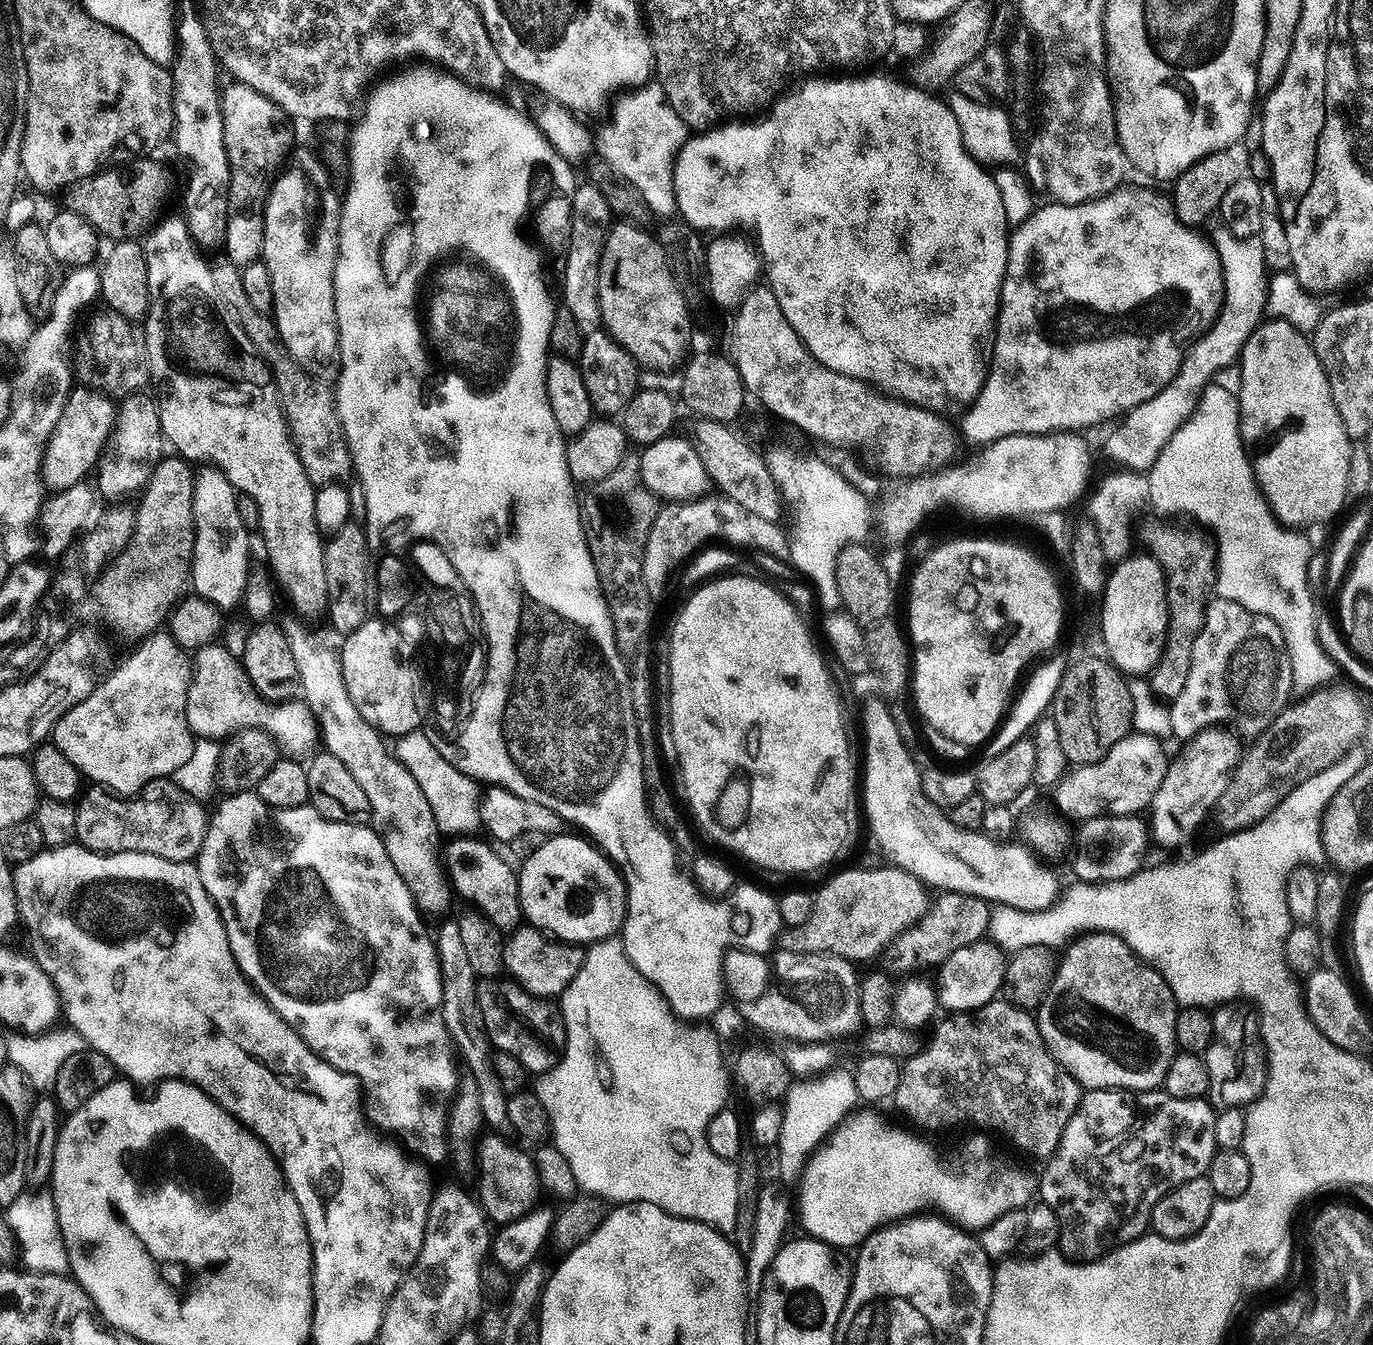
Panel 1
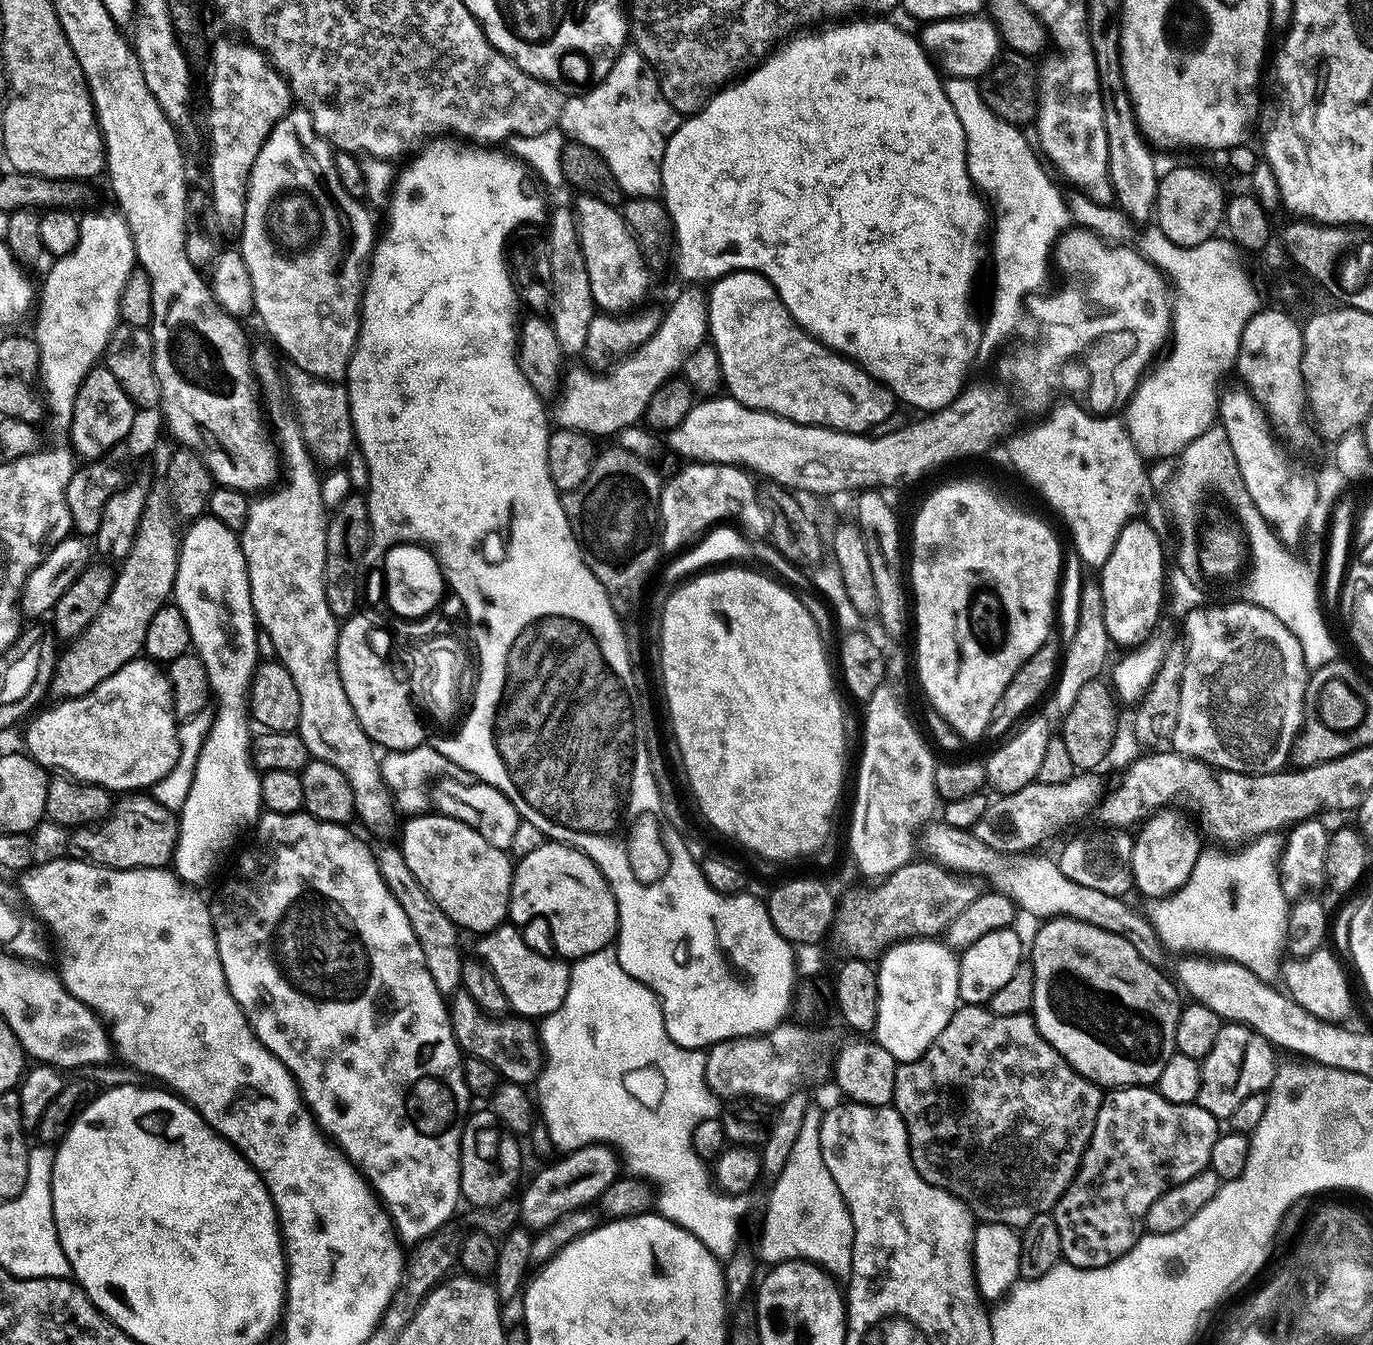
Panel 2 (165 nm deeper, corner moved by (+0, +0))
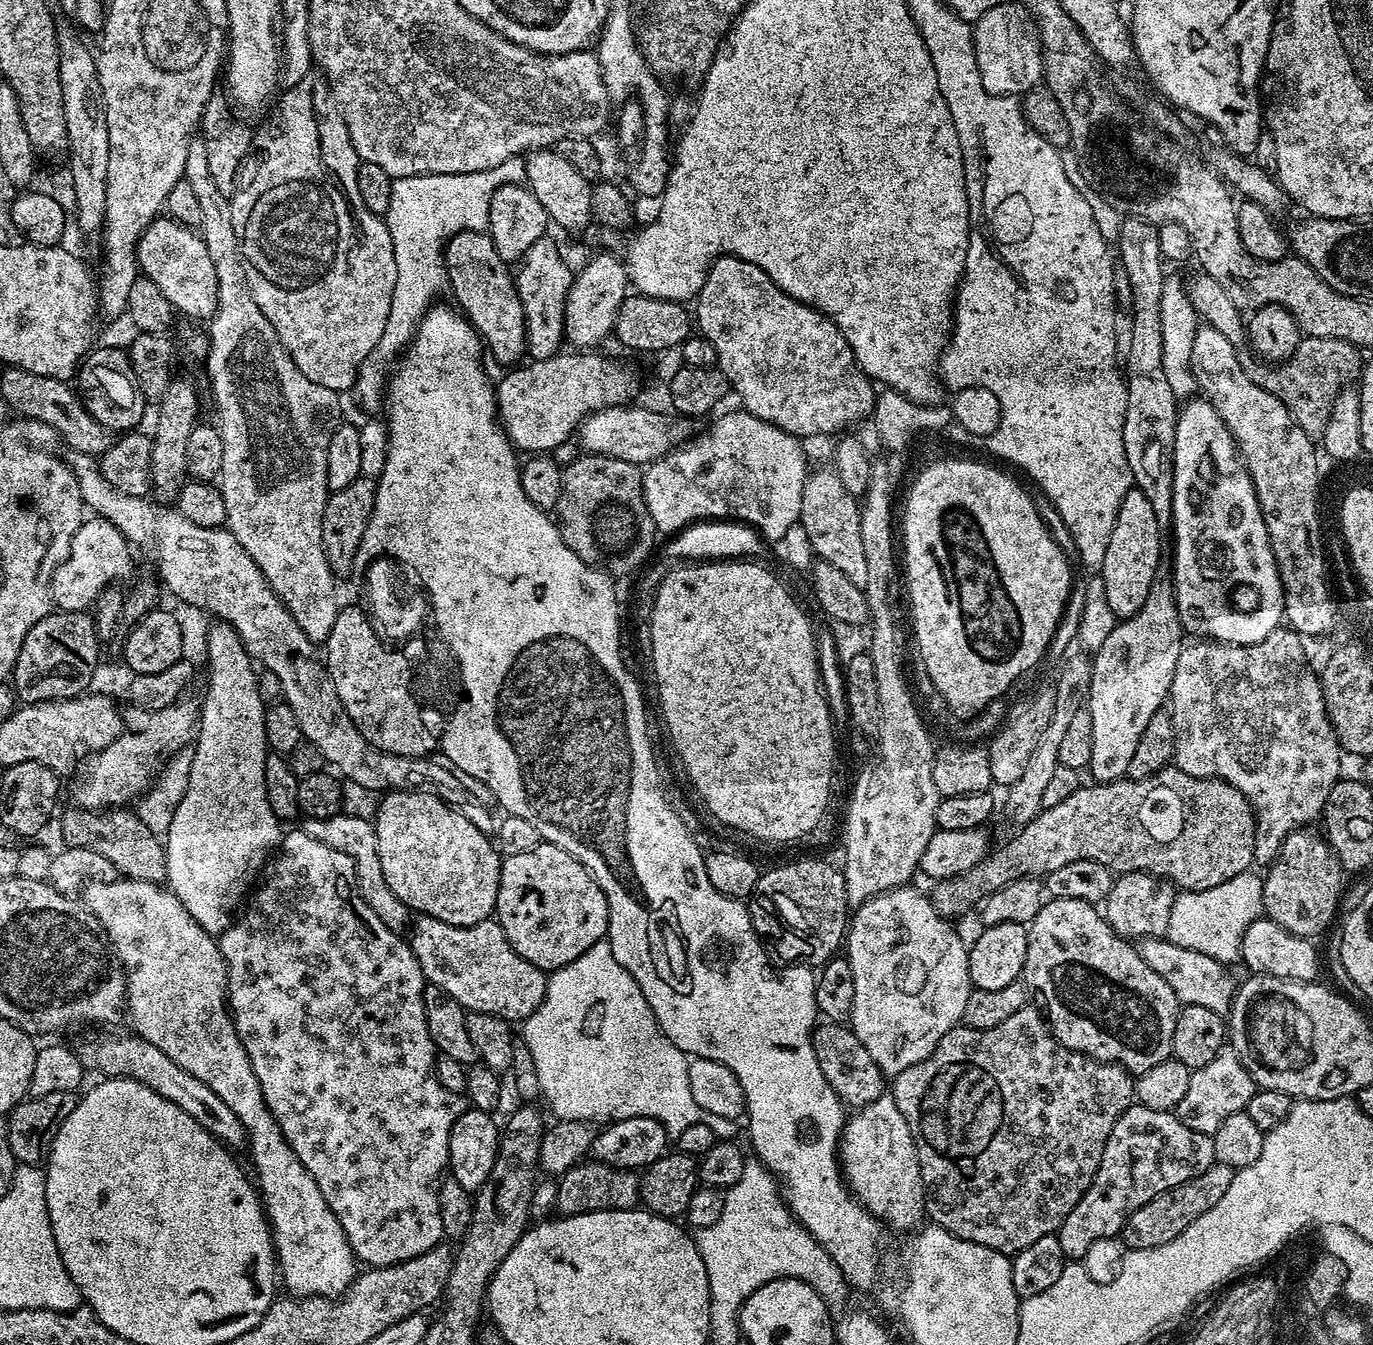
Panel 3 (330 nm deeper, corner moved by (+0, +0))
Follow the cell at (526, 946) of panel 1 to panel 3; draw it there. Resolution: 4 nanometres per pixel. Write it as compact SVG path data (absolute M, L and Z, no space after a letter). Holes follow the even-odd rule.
M420 914L411 925L410 943L425 981L446 990L446 994L450 994L450 998L457 1000L468 1012L485 1012L509 1022L523 1022L534 1014L534 1010L540 1008L545 994L548 993L548 976L544 969L534 966L514 951L502 926L495 919L489 918L472 928L463 928Z

